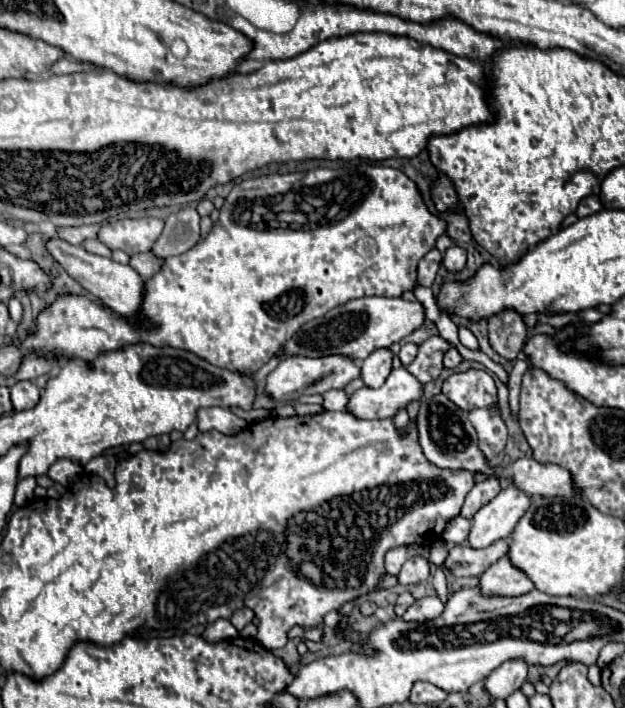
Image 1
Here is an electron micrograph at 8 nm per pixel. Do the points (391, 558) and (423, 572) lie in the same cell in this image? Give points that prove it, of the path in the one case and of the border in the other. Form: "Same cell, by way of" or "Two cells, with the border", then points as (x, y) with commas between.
Two cells, with the border (398, 578), (399, 573), (403, 568), (403, 565), (406, 563), (406, 560), (408, 560), (410, 555)

